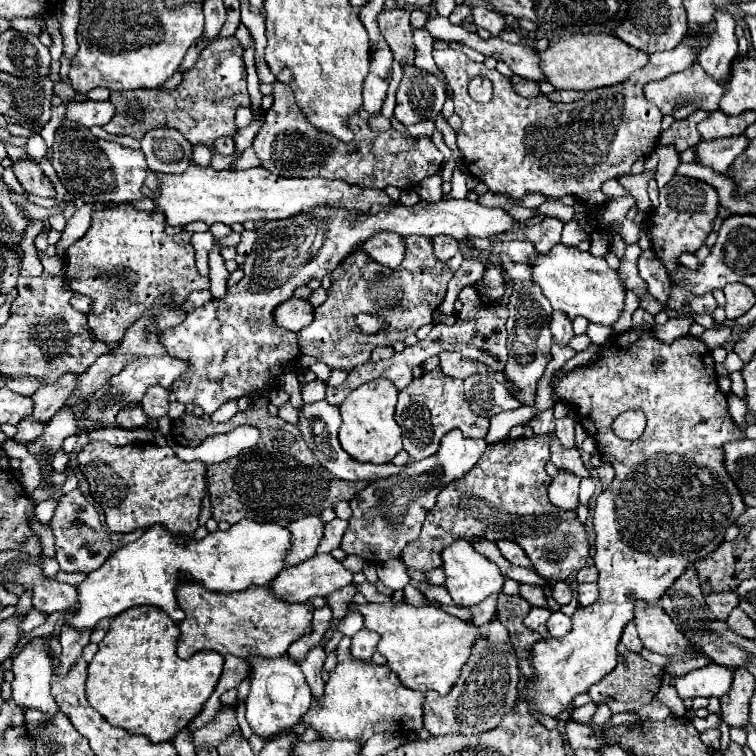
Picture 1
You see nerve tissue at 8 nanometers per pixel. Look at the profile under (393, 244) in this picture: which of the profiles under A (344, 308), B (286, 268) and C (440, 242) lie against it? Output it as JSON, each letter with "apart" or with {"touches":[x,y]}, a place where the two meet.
{"A":{"touches":[382,264]},"B":{"touches":[378,232]},"C":"apart"}

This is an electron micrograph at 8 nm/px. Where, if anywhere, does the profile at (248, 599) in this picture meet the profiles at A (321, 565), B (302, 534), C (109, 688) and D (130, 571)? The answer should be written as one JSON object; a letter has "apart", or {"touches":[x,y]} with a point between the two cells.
{"A":{"touches":[282,598]},"B":"apart","C":{"touches":[196,652]},"D":{"touches":[209,590]}}

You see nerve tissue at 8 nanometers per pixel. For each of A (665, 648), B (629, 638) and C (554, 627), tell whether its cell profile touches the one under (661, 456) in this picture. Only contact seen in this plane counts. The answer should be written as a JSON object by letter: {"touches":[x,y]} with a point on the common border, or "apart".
{"A":{"touches":[641,600]},"B":{"touches":[623,629]},"C":{"touches":[564,634]}}

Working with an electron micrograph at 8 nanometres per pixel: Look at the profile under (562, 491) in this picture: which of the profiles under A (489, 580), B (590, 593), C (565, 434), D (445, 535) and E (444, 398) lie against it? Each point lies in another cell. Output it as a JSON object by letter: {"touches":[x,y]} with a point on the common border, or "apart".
{"A":"apart","B":"apart","C":"apart","D":{"touches":[553,504]},"E":"apart"}

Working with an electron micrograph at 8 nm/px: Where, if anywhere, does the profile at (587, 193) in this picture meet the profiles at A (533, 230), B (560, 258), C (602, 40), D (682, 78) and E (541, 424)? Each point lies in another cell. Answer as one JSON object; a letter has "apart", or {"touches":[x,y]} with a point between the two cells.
{"A":"apart","B":"apart","C":{"touches":[618,82]},"D":{"touches":[659,79]},"E":"apart"}

